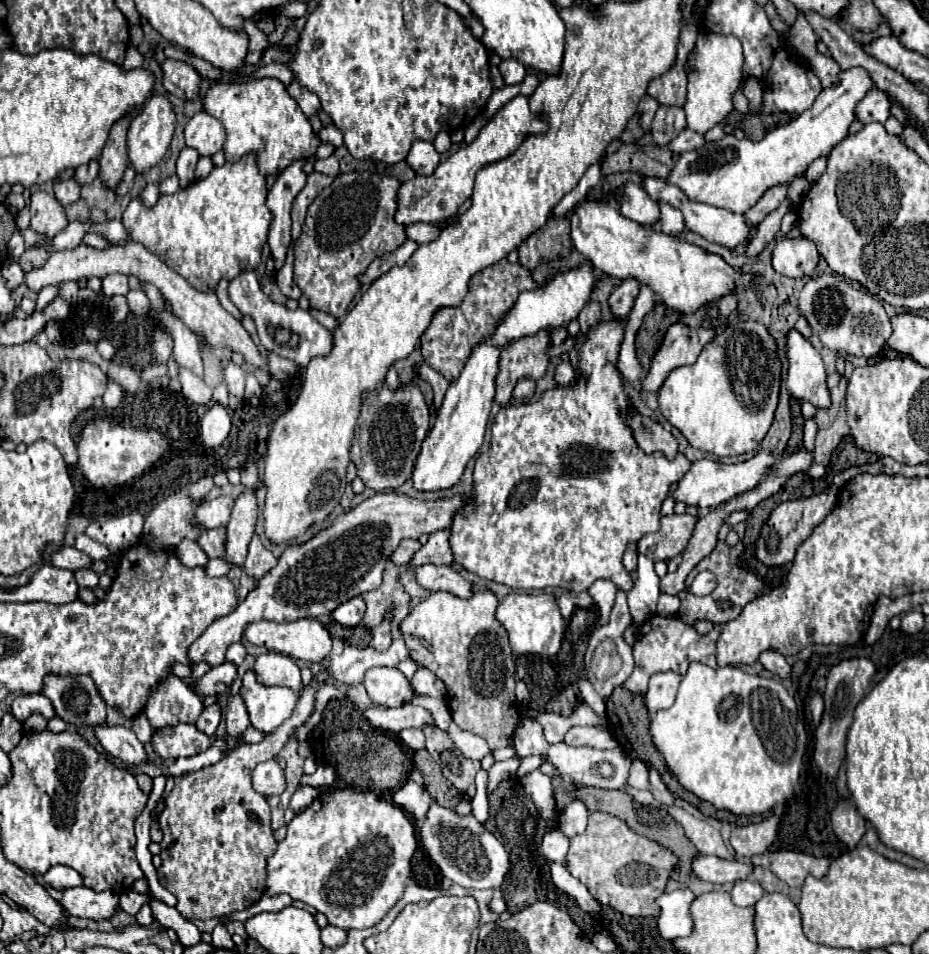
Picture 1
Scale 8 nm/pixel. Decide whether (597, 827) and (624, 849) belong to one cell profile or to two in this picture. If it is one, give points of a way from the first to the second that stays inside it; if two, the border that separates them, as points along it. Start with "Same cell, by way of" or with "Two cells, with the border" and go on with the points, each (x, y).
Same cell, by way of (609, 839)

